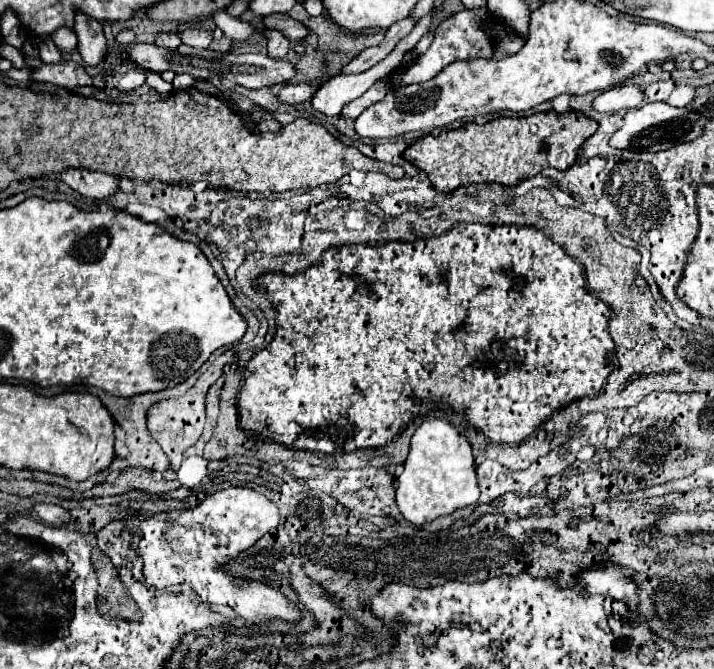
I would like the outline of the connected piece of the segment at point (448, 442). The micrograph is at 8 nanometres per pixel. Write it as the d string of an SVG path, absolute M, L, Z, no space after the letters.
M447 419L423 421L413 437L411 451L403 465L403 473L397 477L397 505L403 517L415 525L429 523L441 515L449 515L459 507L473 505L479 499L475 457L471 443L457 431Z

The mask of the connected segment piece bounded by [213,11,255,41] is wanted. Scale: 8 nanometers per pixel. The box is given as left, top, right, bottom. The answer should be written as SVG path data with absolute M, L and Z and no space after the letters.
M225 11L215 13L215 15L213 15L213 21L217 23L217 27L219 27L229 39L235 39L235 41L245 41L245 39L255 31L249 23L245 23L245 21L241 21L241 19L235 19L235 17L231 17L229 13L225 13Z

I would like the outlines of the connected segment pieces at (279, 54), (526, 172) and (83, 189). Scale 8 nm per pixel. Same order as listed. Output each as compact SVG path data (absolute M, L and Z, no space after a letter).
M265 31L265 37L267 37L267 49L269 49L269 55L273 59L283 59L289 51L289 39L281 33L281 31Z
M545 111L529 117L497 117L485 125L469 121L439 137L427 135L405 151L405 159L423 169L435 189L453 191L465 183L517 185L547 167L567 169L575 163L579 149L599 129L599 123L579 111Z
M63 169L59 173L59 179L73 187L77 193L91 197L91 199L105 199L115 193L117 179L107 173L99 171L87 171L87 169Z

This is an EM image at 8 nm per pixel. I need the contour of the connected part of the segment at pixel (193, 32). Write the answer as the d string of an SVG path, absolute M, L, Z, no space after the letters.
M185 29L179 37L185 45L197 47L197 49L207 49L209 43L213 41L213 33L207 29Z

